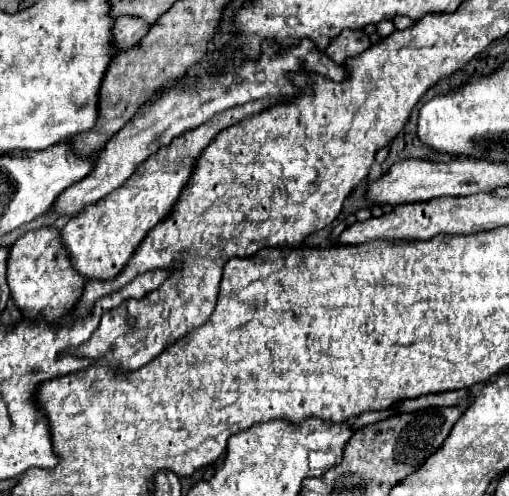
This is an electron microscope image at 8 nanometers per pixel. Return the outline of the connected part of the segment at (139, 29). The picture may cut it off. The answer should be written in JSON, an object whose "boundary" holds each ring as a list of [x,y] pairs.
{"boundary":[[[121,16],[119,24],[115,28],[117,52],[121,48],[127,48],[129,44],[135,44],[137,40],[141,40],[151,28],[153,28],[153,24],[149,24],[147,20],[141,20],[139,16]]]}

